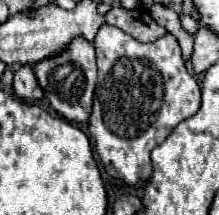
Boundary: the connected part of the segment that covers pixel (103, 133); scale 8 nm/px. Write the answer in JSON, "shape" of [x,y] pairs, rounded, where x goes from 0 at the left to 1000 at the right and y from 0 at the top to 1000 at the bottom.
{"shape":[[[470,116],[434,172],[452,367],[406,609],[489,805],[580,860],[689,823],[680,712],[918,488],[918,414],[863,349],[808,181],[763,153],[708,200],[635,200],[534,126]]]}

